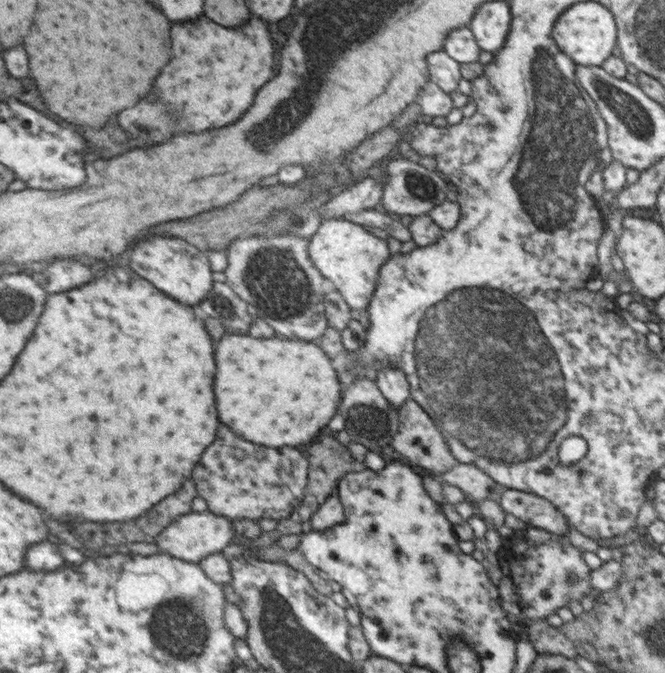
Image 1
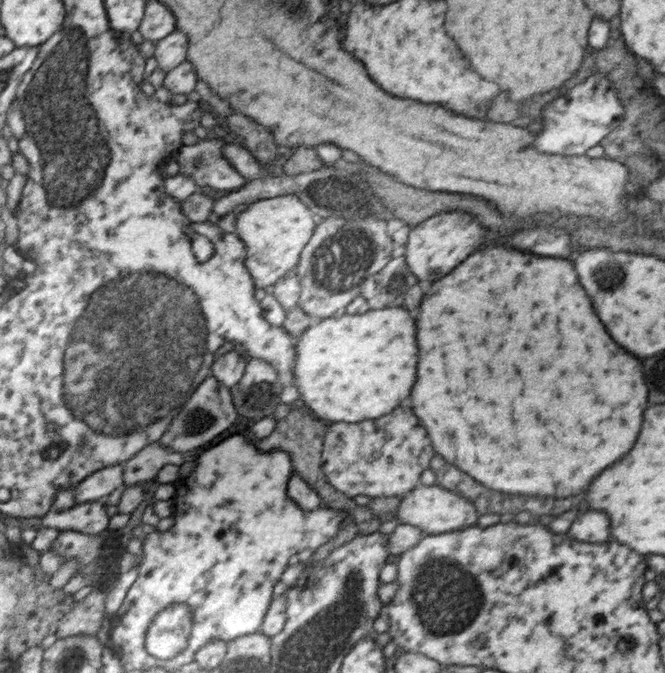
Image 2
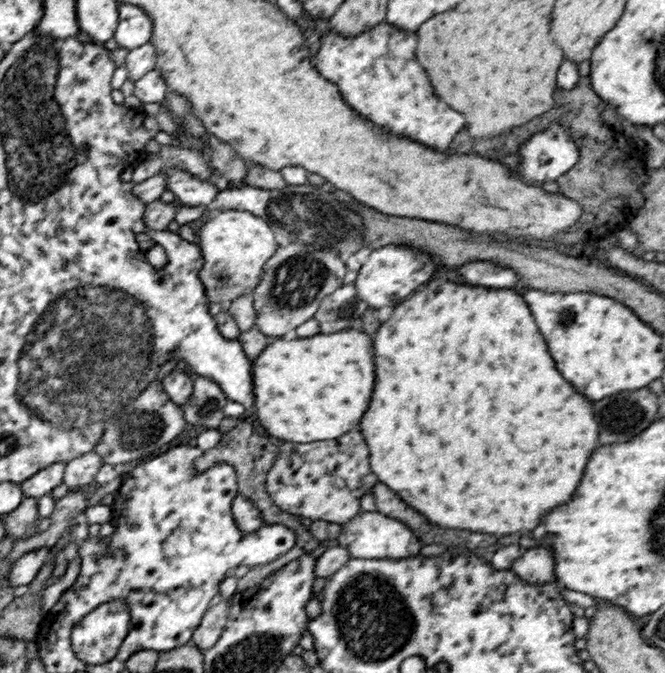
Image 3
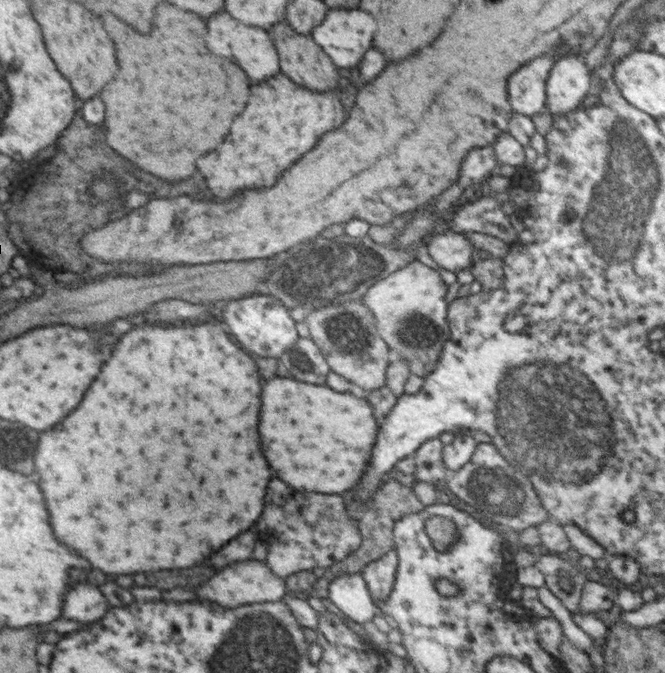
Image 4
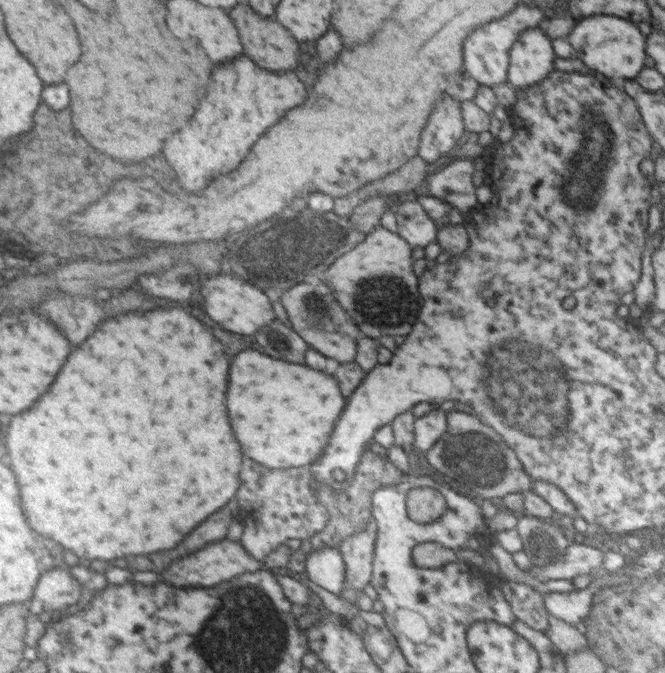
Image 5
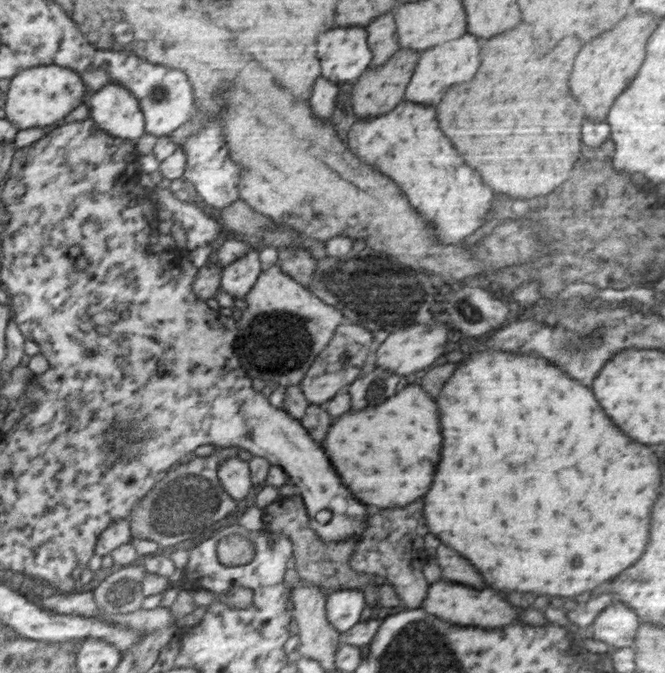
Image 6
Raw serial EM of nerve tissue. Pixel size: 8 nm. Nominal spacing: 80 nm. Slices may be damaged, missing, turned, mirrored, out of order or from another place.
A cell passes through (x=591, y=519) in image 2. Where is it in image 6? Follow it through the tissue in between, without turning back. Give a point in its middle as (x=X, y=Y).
(x=615, y=625)

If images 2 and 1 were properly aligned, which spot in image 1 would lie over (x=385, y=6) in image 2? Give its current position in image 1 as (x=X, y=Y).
(x=229, y=34)

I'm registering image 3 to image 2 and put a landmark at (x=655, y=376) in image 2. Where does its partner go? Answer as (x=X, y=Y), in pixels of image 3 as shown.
(x=601, y=417)

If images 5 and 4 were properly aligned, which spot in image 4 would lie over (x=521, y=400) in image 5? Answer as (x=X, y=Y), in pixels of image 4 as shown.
(x=546, y=434)

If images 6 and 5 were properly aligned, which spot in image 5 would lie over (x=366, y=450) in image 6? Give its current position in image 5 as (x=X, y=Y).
(x=294, y=411)

